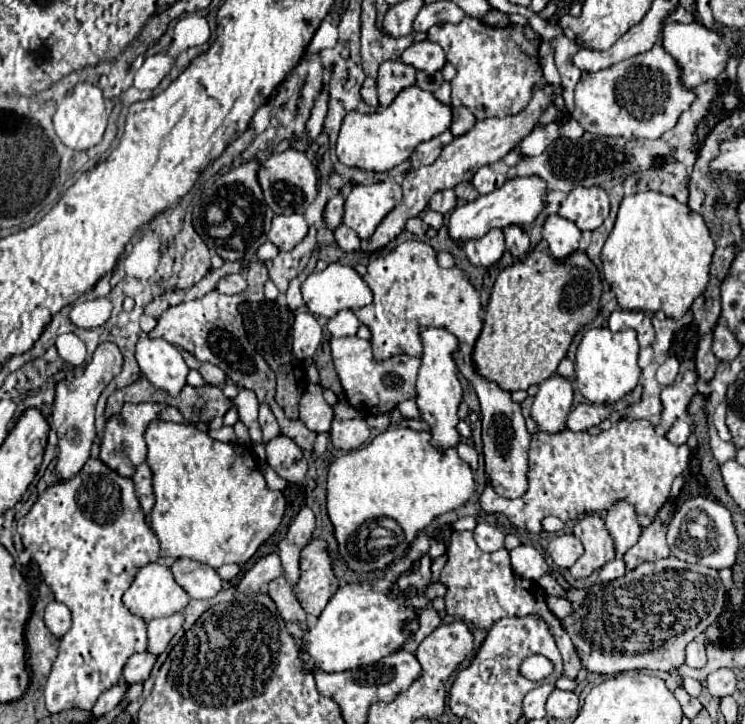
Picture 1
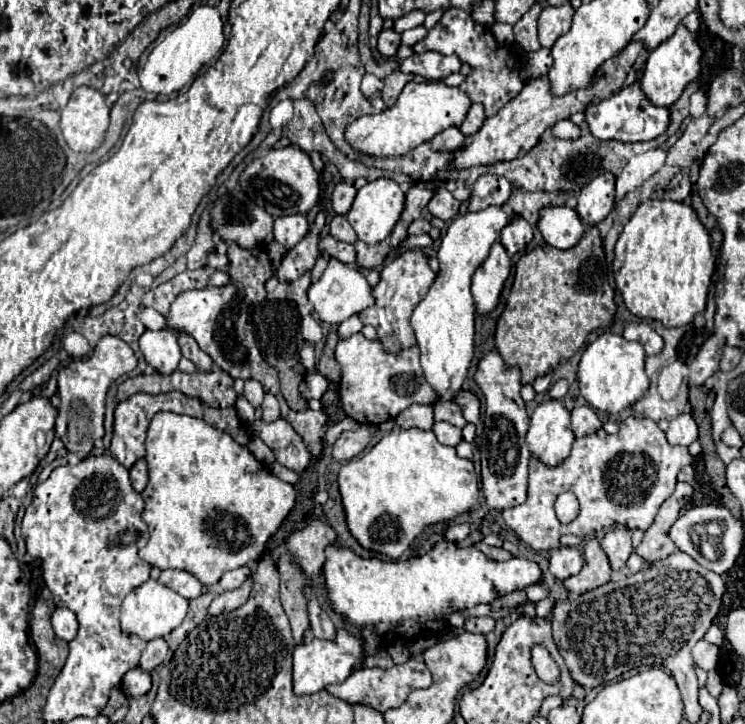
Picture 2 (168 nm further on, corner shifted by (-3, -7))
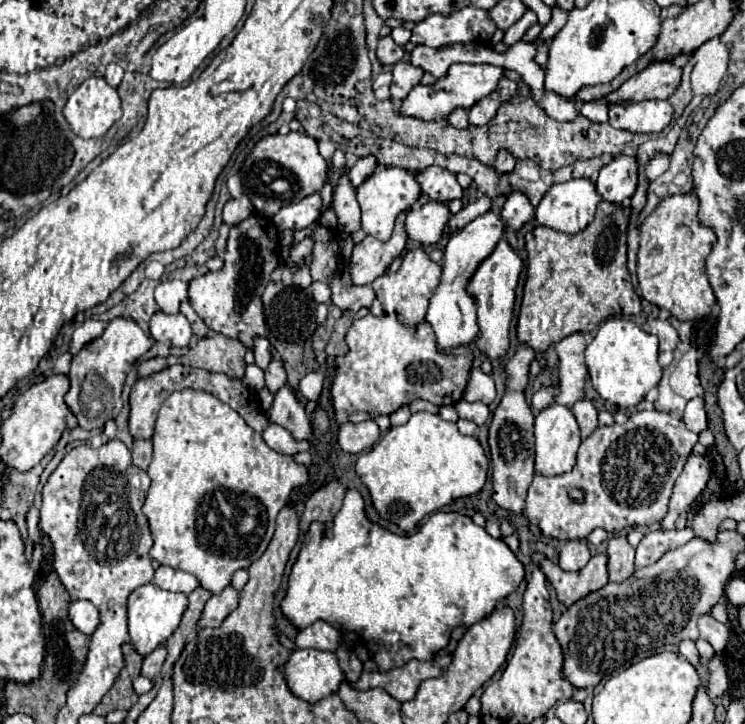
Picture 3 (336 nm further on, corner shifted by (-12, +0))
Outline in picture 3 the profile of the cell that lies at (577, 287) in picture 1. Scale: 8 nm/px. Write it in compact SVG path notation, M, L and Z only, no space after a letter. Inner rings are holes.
M602 200L594 220L578 234L564 234L548 226L526 232L528 278L518 318L518 340L536 350L536 358L550 346L574 332L592 332L612 316L632 316L642 310L640 298L626 268L628 222L632 208L620 208Z

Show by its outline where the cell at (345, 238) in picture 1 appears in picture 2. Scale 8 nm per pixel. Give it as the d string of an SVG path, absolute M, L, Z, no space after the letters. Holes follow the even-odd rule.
M335 215L333 217L333 221L331 221L331 235L337 241L345 241L345 243L355 243L357 241L357 235L355 235L355 231L349 225L345 215Z

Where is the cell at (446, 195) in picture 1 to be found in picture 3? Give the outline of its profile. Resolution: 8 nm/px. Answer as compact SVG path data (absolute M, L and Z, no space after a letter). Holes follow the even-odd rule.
M428 166L418 172L418 184L422 192L426 192L436 202L450 202L454 198L462 198L462 186L456 176L440 166Z

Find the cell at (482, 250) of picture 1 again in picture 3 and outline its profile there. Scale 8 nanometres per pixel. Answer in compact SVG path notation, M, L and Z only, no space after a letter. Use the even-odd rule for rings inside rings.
M502 238L496 244L494 252L478 264L476 272L468 280L466 290L476 300L476 316L478 316L478 328L480 328L478 338L476 338L474 344L488 358L500 358L510 348L510 322L512 322L514 298L516 298L514 290L516 290L520 272L522 272L522 260L510 248L510 244Z

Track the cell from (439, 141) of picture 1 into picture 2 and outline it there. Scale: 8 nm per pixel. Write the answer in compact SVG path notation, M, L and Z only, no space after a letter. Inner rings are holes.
M449 127L431 139L433 151L457 151L465 145L465 137L457 127Z

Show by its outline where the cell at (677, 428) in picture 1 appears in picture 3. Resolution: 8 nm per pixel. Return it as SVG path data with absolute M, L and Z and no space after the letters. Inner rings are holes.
M692 398L686 404L682 420L692 432L702 432L706 428L706 412L704 412L704 400L702 398Z

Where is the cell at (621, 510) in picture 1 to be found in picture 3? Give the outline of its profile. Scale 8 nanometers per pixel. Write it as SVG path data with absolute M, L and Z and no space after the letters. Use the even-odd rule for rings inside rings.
M614 536L608 542L608 576L610 582L624 582L634 572L634 548L628 544L626 536Z

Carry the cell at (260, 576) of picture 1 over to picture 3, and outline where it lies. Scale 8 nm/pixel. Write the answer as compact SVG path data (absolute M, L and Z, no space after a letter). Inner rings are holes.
M228 586L224 588L222 594L210 596L210 600L206 602L202 616L198 620L200 628L218 628L222 624L222 620L236 608L238 604L238 590Z

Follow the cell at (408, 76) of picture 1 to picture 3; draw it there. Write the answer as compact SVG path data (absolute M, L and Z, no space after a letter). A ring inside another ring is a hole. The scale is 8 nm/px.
M398 62L394 68L392 68L392 74L394 74L394 80L390 84L390 94L392 98L396 100L404 100L408 96L408 92L420 84L422 80L422 74L420 68L412 66L410 62Z

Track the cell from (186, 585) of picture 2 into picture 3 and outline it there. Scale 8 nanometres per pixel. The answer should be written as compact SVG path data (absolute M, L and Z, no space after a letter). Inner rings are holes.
M160 566L154 572L154 580L152 584L156 584L162 590L170 590L170 592L182 592L182 594L190 594L192 590L196 590L200 584L196 580L196 576L176 570L172 566Z

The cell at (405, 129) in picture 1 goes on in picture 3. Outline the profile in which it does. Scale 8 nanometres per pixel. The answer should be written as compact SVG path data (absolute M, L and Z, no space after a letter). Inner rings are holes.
M452 64L448 70L448 76L442 76L432 86L414 86L412 92L402 100L400 112L406 116L416 116L420 120L442 120L452 112L454 108L470 108L476 100L482 100L490 92L498 88L498 82L504 78L504 68L492 66L492 64Z

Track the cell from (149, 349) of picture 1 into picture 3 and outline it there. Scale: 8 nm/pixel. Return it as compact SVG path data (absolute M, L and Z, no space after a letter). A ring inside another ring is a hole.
M154 312L150 318L150 334L156 342L164 342L166 346L188 346L192 328L182 312Z

